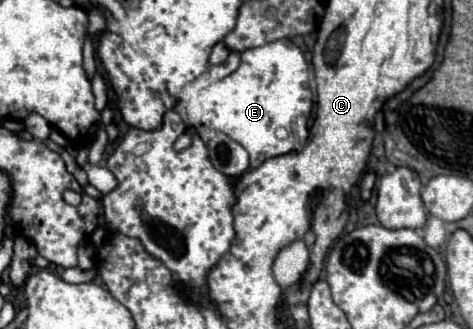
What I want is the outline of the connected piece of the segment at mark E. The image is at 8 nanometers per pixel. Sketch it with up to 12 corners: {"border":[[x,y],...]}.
{"border":[[288,38],[244,50],[200,92],[202,124],[250,168],[304,146],[306,58]]}

